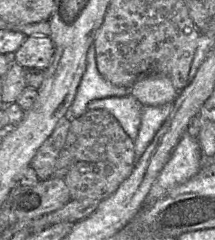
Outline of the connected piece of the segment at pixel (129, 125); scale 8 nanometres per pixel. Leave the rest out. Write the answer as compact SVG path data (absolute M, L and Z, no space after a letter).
M132 95L95 99L88 103L89 110L105 110L113 115L123 130L134 141L137 138L142 104Z

